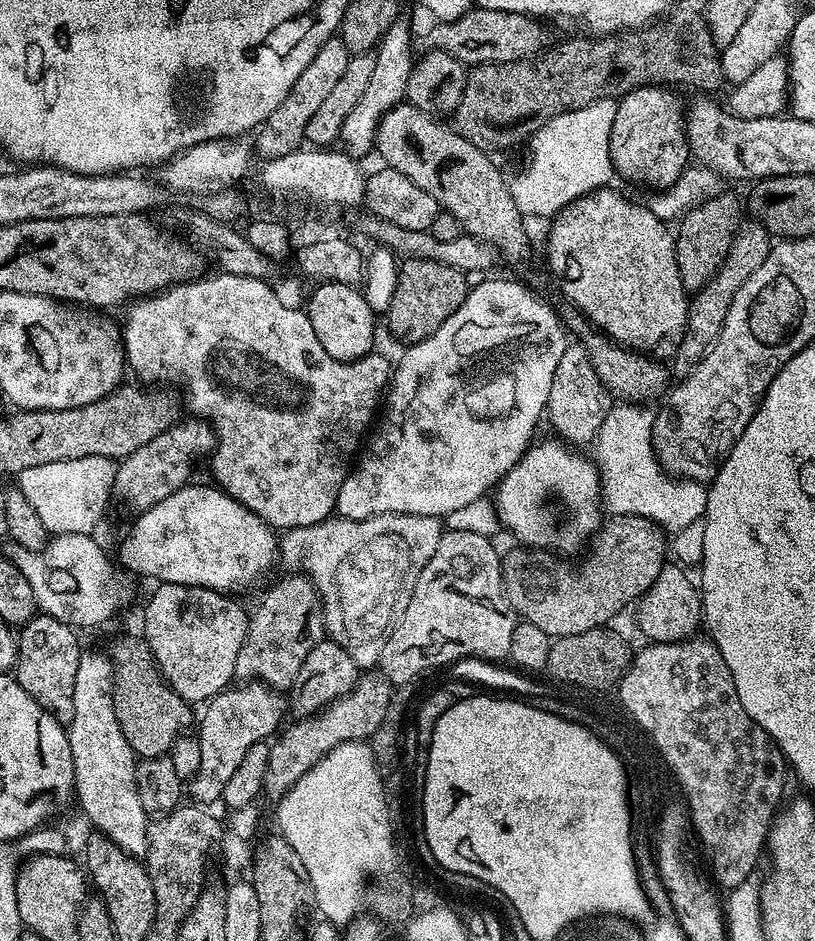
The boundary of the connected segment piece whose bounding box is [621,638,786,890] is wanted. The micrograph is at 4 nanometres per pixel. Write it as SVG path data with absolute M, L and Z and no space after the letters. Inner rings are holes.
M711 638L700 639L679 640L676 644L645 643L643 645L645 648L641 652L637 651L633 655L632 663L629 664L632 673L624 681L624 694L622 695L624 700L621 702L621 706L625 709L633 723L640 728L641 732L646 734L651 747L658 753L659 759L665 765L668 763L669 770L676 775L676 780L680 783L682 790L680 792L686 797L688 804L691 816L691 831L694 833L694 836L696 834L697 838L700 839L700 844L704 847L705 854L712 859L712 876L724 887L724 890L731 890L737 888L740 884L749 883L753 879L752 871L755 870L756 863L760 860L760 855L763 852L765 855L766 845L769 843L772 831L772 822L778 815L778 809L781 807L780 799L784 796L784 768L786 772L786 761L783 752L777 748L776 741L768 736L766 730L762 730L762 726L758 726L758 722L754 722L750 718L750 714L746 714L746 710L738 698L738 690L734 686L734 678L730 674L730 666L726 666L718 646Z

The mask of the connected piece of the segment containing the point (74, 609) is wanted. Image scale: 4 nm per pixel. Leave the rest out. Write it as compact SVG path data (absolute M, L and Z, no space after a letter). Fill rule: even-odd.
M62 534L52 536L40 552L16 546L10 553L12 564L22 570L26 582L30 582L34 590L37 609L43 615L58 618L77 630L106 623L119 610L120 604L128 600L103 546L96 538L92 534Z

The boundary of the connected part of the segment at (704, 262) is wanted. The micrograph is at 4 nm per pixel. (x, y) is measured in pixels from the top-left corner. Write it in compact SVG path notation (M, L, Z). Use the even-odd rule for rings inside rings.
M717 191L715 196L704 201L685 213L681 219L680 230L676 232L675 256L678 258L678 270L684 291L695 294L716 276L733 245L733 238L739 228L740 200L732 192Z

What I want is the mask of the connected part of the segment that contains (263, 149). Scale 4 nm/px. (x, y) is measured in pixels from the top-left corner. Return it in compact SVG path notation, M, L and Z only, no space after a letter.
M339 38L330 39L324 43L322 50L318 50L318 54L314 54L310 66L306 66L306 70L302 70L302 74L298 74L298 82L294 82L294 86L290 86L290 94L286 94L286 98L282 98L278 110L274 110L274 114L270 114L270 118L266 118L266 122L260 125L255 133L255 151L259 155L261 152L265 161L290 154L291 151L299 149L305 143L306 122L310 122L310 118L314 118L314 114L322 106L324 99L332 93L333 87L341 80L342 73L346 71L349 55L346 46Z

